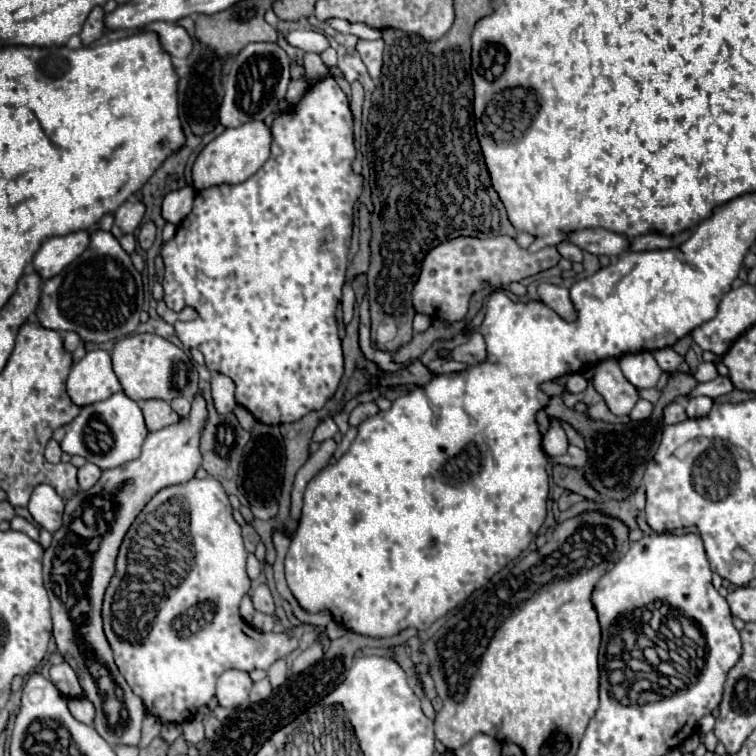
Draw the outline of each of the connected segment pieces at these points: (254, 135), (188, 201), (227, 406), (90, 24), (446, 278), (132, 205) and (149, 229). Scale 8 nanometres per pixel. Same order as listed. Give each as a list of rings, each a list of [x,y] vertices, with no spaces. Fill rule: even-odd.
[[[258,121],[244,123],[234,129],[226,129],[214,141],[210,141],[194,161],[192,167],[192,181],[194,189],[202,191],[214,185],[238,185],[244,183],[250,175],[254,175],[270,157],[270,127]]]
[[[184,187],[184,189],[178,189],[176,193],[168,193],[162,201],[162,217],[167,222],[180,225],[184,217],[192,211],[194,197],[196,197],[196,191],[192,187]]]
[[[214,373],[212,381],[210,381],[210,387],[212,387],[212,401],[214,401],[216,411],[218,413],[234,411],[236,401],[234,401],[234,383],[232,383],[232,379],[228,379],[226,375]]]
[[[98,5],[96,9],[92,9],[92,13],[88,15],[84,27],[82,27],[82,33],[80,33],[80,39],[82,43],[90,43],[98,37],[104,35],[104,23],[102,23],[102,17],[104,17],[104,9]]]
[[[458,237],[454,241],[446,241],[434,247],[422,263],[418,283],[412,291],[414,309],[430,317],[440,317],[448,323],[456,323],[466,317],[468,301],[476,291],[486,287],[506,287],[514,281],[522,281],[540,271],[552,269],[558,265],[558,261],[560,253],[556,247],[544,247],[538,253],[528,253],[526,249],[518,247],[512,237]]]
[[[126,201],[120,205],[114,213],[114,225],[112,225],[112,235],[116,239],[134,233],[144,217],[144,205],[140,201]]]
[[[148,221],[140,227],[140,233],[138,233],[138,241],[142,245],[142,249],[150,249],[152,243],[154,243],[154,237],[156,237],[156,225],[154,221]]]

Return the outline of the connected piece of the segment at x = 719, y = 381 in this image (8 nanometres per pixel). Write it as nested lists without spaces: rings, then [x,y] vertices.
[[[718,376],[712,381],[699,383],[698,386],[689,392],[685,399],[690,399],[697,396],[708,396],[712,399],[732,392],[734,386],[730,379],[725,376]]]

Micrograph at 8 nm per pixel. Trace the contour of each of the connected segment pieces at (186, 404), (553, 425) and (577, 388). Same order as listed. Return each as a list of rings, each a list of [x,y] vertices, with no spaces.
[[[178,397],[172,401],[172,409],[180,415],[180,417],[188,417],[190,409],[192,409],[192,401],[186,399],[186,397]]]
[[[550,417],[550,429],[546,433],[546,455],[548,457],[558,457],[564,455],[568,449],[566,445],[566,433],[556,417]]]
[[[572,373],[568,375],[568,381],[566,381],[566,391],[570,393],[580,393],[586,389],[586,379],[580,375],[580,373]]]

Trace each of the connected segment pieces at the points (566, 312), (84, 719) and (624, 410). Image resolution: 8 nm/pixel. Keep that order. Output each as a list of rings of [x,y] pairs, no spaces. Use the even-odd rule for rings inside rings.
[[[544,283],[538,287],[538,295],[550,309],[560,313],[560,317],[568,317],[568,321],[572,321],[572,317],[576,317],[576,309],[572,309],[570,293],[564,287]]]
[[[84,697],[68,699],[68,709],[70,709],[72,717],[76,717],[80,723],[92,725],[92,721],[94,721],[94,707],[92,707],[92,703],[88,699],[84,699]]]
[[[602,361],[594,371],[594,387],[614,415],[628,415],[640,399],[638,389],[622,375],[618,361]]]

